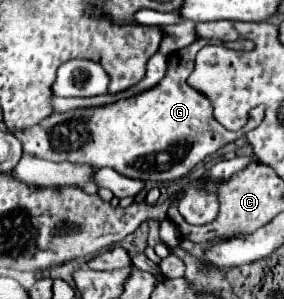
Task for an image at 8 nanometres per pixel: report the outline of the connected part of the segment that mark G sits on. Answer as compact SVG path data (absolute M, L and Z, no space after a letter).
M199 39L191 47L185 47L183 51L171 55L165 79L145 93L105 107L55 113L43 119L39 125L21 131L17 137L23 141L23 149L29 155L47 161L113 167L117 173L141 181L165 183L185 177L197 163L217 153L223 145L237 141L247 131L255 129L265 115L263 105L255 107L249 115L247 125L235 133L227 131L215 121L211 101L187 85L187 77L193 71L195 55L203 45L205 39Z

